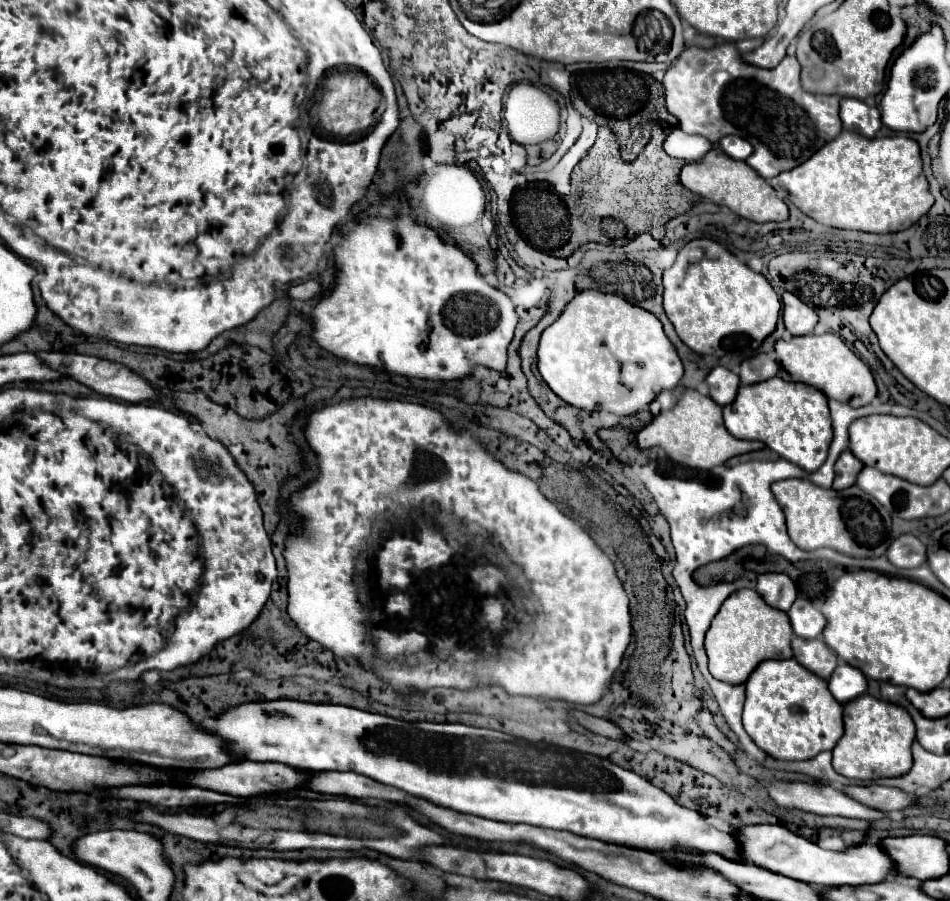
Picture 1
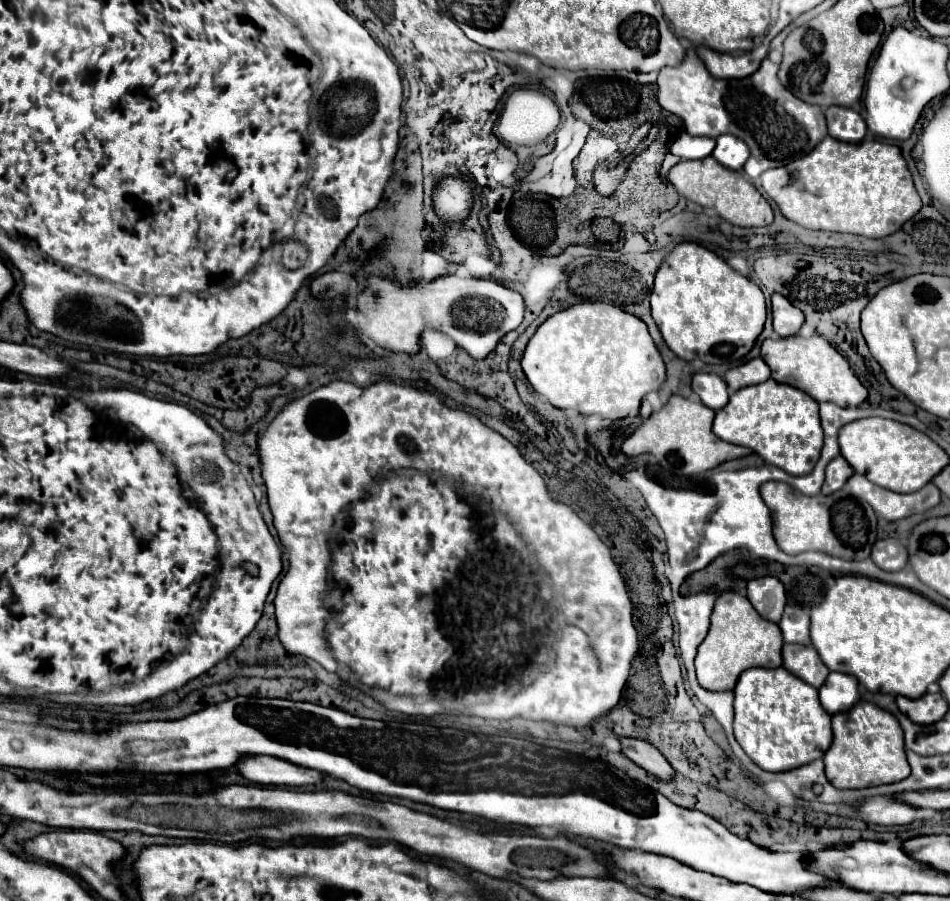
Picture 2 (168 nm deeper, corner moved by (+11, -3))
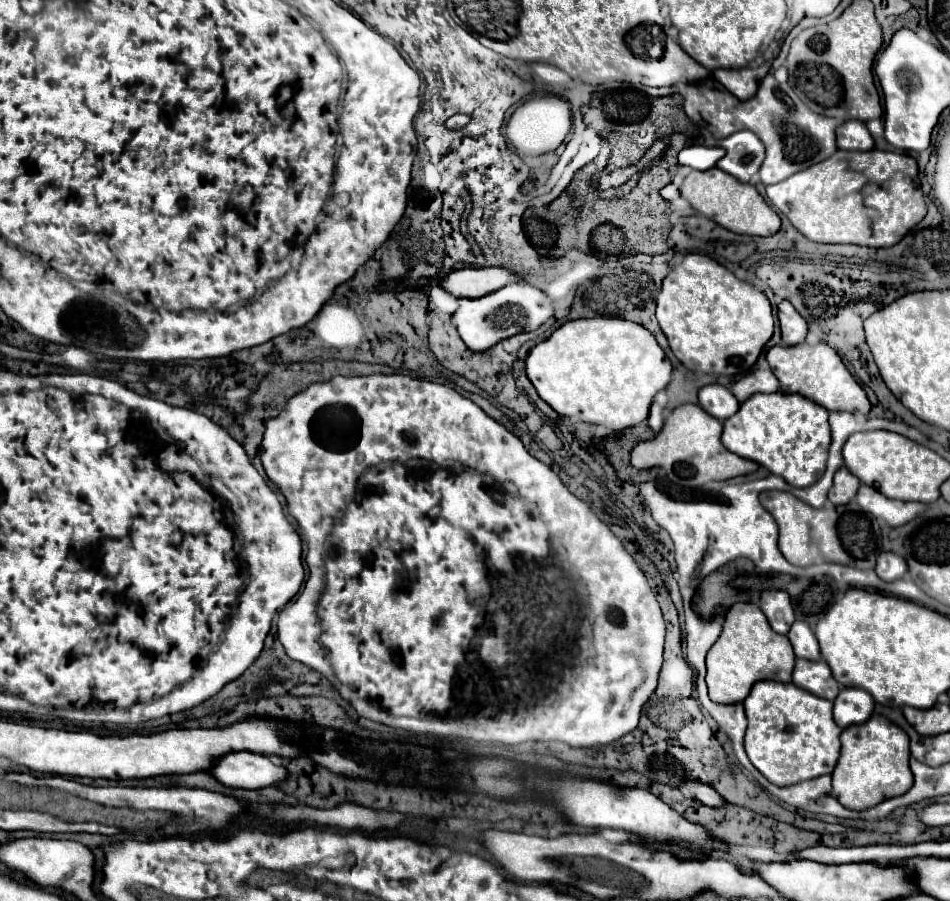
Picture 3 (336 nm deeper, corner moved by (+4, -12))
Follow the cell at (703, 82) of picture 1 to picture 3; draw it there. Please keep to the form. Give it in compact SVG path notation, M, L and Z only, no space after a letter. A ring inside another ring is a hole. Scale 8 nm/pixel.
M768 74L750 100L738 100L712 76L698 84L688 84L682 90L684 112L692 120L704 120L714 138L726 138L738 130L752 130L766 146L766 162L760 168L760 180L764 184L782 182L788 176L830 158L836 148L836 126L834 118L812 112L788 84L778 84L772 74Z

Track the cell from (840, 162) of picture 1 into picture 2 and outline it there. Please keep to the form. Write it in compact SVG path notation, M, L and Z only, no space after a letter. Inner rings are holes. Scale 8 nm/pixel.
M825 137L801 159L765 171L761 185L789 221L807 229L887 237L921 209L921 197L901 149L881 141L843 143Z

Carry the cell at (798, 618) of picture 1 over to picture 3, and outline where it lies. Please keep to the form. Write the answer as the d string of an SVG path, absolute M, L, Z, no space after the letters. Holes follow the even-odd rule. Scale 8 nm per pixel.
M800 620L794 622L790 632L788 632L788 638L790 638L798 658L806 658L806 660L818 660L820 658L818 640L806 622L800 622Z

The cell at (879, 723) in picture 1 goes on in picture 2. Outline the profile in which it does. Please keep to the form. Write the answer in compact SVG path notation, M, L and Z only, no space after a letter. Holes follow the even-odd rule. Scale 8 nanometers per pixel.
M859 701L855 707L851 707L851 711L833 715L833 743L823 761L825 775L837 789L861 789L895 783L909 775L903 729L899 727L899 721L869 701Z

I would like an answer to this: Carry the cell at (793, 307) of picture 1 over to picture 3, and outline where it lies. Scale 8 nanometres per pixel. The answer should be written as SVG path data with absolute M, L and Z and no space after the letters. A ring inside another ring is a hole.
M782 300L778 304L778 322L780 322L780 330L782 330L782 340L788 346L800 344L806 338L806 322L802 320L802 316L796 312L796 308L788 302Z

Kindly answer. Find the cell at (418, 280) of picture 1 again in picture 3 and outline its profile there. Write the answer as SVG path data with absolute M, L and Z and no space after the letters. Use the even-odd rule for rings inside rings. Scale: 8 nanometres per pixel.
M518 282L518 284L508 284L482 298L474 300L460 298L456 316L458 316L458 332L460 338L466 342L466 346L474 352L484 352L490 346L498 344L498 340L540 328L550 316L554 316L554 306L552 300L540 288Z

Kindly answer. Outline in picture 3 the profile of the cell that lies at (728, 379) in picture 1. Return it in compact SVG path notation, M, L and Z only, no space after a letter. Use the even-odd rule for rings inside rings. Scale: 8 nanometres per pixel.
M720 384L704 386L698 396L700 396L700 406L702 406L710 416L714 416L714 418L718 418L718 420L730 418L730 416L740 408L740 404L738 404L738 400L734 398L734 394L732 394L728 388L720 386Z

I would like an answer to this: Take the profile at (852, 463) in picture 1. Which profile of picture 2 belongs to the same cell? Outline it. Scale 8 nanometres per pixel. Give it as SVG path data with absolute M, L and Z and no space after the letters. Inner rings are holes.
M839 455L839 457L835 457L835 459L827 465L827 469L825 469L823 495L831 495L831 493L839 491L851 475L853 475L851 465L849 465L841 455Z

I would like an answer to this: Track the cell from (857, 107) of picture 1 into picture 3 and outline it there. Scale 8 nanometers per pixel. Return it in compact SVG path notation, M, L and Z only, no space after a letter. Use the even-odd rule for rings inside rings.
M850 120L838 126L836 138L838 138L840 150L872 150L874 148L874 140L866 124L858 120Z

